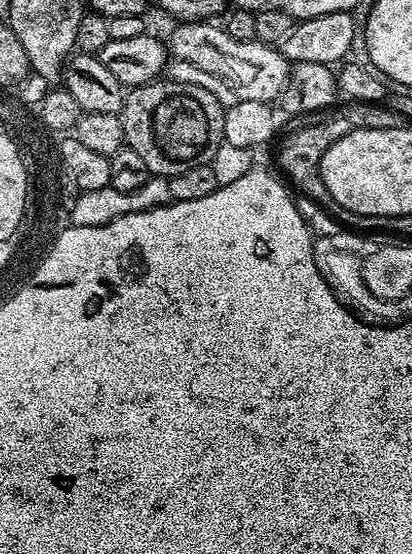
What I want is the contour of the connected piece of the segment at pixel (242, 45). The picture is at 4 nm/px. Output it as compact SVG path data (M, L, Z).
M180 21L175 24L169 35L166 35L166 46L170 52L171 58L188 61L195 68L212 73L216 77L220 77L237 94L239 100L260 101L269 104L275 104L281 98L281 91L287 85L290 64L284 58L283 50L271 47L265 43L257 43L255 41L248 42L232 37L230 33L225 31L223 26L215 27L212 21Z

